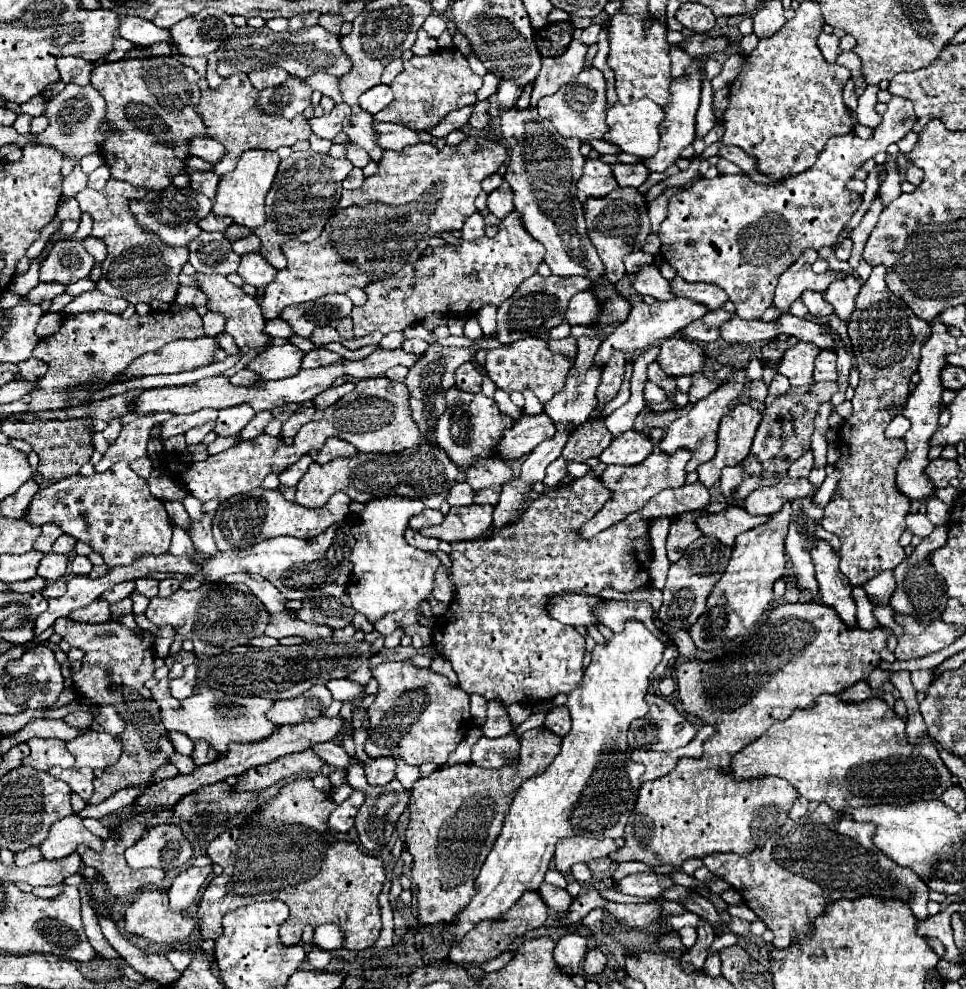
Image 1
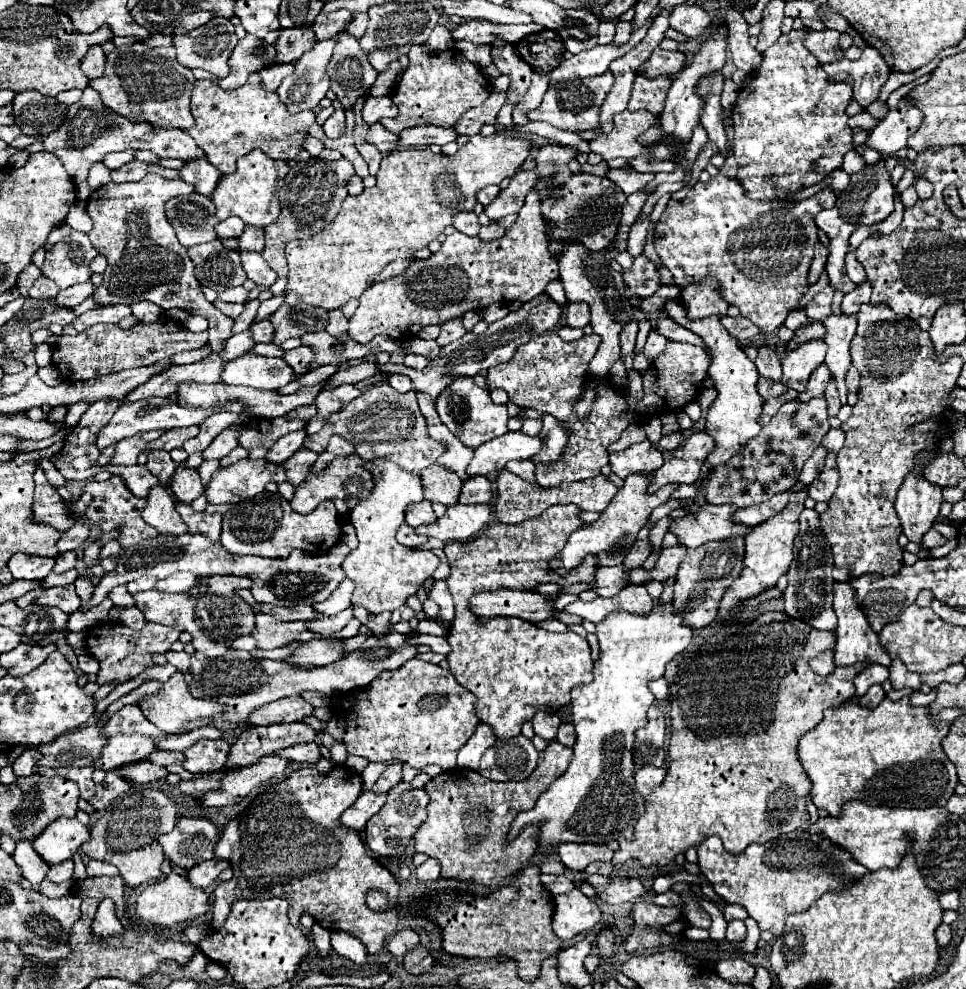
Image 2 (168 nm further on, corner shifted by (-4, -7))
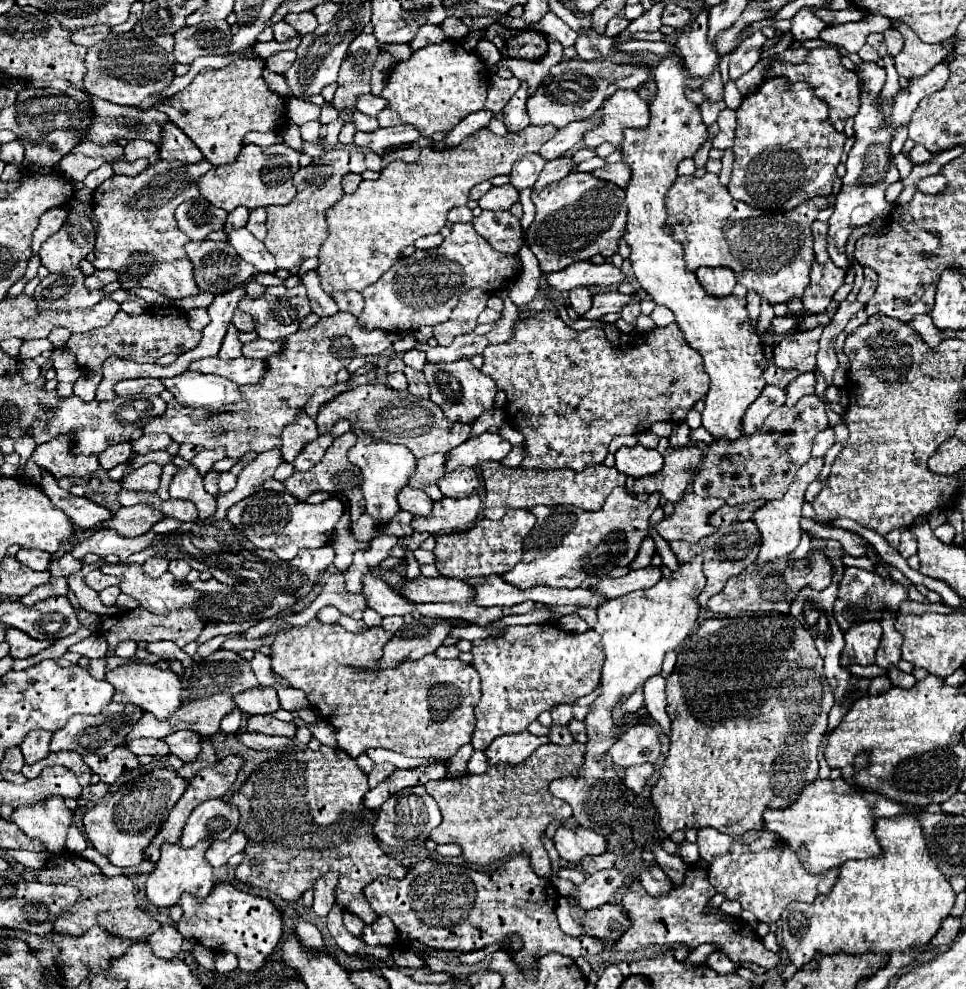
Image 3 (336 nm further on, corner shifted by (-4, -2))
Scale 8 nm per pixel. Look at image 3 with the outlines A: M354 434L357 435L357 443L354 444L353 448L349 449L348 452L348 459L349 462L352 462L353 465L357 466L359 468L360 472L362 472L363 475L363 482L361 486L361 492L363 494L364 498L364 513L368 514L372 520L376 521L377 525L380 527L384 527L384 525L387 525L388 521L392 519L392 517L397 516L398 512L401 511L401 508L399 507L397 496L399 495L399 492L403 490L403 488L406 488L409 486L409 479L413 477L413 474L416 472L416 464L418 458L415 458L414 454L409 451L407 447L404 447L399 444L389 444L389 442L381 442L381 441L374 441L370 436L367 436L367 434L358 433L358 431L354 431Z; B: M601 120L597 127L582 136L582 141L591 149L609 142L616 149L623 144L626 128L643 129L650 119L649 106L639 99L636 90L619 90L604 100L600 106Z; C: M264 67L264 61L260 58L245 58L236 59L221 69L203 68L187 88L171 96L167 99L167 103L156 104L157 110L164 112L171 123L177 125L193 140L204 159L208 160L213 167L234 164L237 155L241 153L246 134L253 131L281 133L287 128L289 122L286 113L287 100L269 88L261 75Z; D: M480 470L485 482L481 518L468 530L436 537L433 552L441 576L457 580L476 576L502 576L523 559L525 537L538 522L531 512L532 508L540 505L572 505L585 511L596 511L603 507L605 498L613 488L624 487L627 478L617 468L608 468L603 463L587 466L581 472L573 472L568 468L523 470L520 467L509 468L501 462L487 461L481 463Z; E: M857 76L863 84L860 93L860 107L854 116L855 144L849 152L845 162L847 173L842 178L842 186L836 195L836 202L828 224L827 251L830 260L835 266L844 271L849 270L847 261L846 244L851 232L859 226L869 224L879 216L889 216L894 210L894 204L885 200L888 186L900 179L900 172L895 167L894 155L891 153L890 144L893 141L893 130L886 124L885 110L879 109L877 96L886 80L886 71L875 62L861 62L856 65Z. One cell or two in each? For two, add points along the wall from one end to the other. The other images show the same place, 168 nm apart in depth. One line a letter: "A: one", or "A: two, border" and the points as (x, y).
A: one
B: one
C: one
D: two, border (530, 510), (521, 507), (510, 508), (495, 520), (488, 519), (483, 515), (481, 516)
E: one

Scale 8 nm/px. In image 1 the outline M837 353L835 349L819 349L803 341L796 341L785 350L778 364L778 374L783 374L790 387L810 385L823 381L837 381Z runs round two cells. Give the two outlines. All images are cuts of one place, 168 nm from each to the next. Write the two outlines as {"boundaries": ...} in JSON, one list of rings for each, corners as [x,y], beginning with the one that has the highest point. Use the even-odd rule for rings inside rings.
{"boundaries":[[[[796,341],[793,347],[785,350],[778,364],[778,374],[783,374],[790,383],[790,387],[813,384],[815,359],[820,349],[803,341]]],[[[820,349],[819,355],[815,359],[815,369],[813,372],[814,383],[823,381],[837,381],[836,372],[837,353],[835,349]]]]}

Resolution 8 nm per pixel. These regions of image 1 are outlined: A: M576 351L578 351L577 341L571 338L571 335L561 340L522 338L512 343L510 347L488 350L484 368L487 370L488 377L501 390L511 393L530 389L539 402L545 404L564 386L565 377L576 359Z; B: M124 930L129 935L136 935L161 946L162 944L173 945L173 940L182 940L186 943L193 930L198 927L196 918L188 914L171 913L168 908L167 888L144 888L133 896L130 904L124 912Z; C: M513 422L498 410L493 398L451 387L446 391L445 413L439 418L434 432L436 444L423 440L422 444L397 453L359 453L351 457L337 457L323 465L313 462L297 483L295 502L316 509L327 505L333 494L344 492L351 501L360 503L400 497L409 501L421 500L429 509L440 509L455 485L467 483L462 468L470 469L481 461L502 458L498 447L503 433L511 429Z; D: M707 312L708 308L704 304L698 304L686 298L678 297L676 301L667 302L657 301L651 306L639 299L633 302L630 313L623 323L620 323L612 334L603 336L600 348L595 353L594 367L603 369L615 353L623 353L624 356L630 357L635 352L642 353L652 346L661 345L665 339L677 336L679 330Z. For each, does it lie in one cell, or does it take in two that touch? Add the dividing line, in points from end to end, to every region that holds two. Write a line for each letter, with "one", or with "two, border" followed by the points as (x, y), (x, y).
A: two, border (548, 340), (548, 347), (555, 353), (561, 353), (571, 363)
B: one
C: two, border (435, 444), (447, 456), (461, 468)
D: one

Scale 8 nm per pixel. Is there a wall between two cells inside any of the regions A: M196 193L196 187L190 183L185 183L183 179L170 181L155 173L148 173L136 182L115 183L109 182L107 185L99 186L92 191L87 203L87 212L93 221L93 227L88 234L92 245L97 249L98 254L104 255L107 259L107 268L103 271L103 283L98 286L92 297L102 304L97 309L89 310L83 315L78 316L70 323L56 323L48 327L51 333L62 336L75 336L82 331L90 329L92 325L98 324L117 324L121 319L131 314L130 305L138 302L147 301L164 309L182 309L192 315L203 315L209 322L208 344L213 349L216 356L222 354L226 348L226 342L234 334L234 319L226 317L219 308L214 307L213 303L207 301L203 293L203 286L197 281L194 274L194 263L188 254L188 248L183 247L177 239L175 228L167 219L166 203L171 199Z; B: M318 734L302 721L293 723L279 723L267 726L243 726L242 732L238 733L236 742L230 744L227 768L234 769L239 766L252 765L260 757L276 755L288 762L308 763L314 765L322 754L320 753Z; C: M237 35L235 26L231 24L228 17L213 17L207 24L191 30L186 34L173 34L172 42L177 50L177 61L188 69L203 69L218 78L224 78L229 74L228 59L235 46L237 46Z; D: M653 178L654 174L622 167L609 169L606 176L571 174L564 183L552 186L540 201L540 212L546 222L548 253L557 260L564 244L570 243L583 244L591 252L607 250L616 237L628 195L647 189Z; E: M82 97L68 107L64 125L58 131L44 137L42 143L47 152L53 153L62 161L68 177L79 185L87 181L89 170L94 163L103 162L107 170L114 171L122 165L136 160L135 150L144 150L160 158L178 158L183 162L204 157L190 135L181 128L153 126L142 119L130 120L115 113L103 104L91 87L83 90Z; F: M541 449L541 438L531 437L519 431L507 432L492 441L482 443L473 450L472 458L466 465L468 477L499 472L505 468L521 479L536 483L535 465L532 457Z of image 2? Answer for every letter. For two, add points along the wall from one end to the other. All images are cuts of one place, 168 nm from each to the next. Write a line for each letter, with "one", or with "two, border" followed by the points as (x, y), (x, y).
A: two, border (102, 306), (117, 303), (129, 306)
B: two, border (316, 741), (293, 744), (281, 748), (276, 754)
C: one
D: two, border (606, 176), (617, 185), (627, 196)
E: two, border (134, 150), (125, 148), (122, 151), (110, 152), (102, 161)
F: two, border (531, 459), (514, 458), (504, 467)

